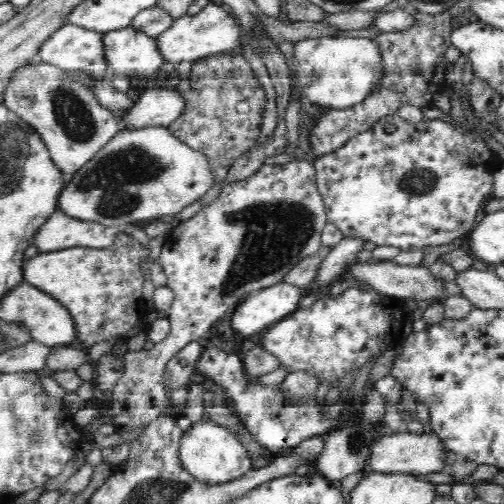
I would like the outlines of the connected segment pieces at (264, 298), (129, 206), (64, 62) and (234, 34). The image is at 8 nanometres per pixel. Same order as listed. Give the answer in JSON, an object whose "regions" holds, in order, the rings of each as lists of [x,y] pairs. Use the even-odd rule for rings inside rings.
{"regions":[[[[280,282],[251,293],[235,308],[230,326],[244,338],[256,337],[259,331],[298,309],[305,292],[294,284]]],[[[124,125],[90,162],[72,175],[72,180],[60,194],[57,209],[63,210],[68,217],[123,228],[136,220],[150,220],[164,214],[177,215],[192,202],[200,200],[211,191],[212,178],[214,178],[214,172],[212,172],[210,157],[199,149],[184,144],[184,141],[176,137],[166,125],[140,125],[139,127]]],[[[66,23],[42,44],[37,58],[66,71],[84,70],[84,72],[90,73],[90,76],[93,76],[96,81],[108,77],[106,53],[103,51],[103,33],[98,29]]],[[[210,1],[195,16],[186,13],[184,16],[174,19],[171,27],[156,39],[158,39],[160,53],[166,57],[166,62],[176,65],[184,60],[195,62],[198,59],[212,56],[212,54],[220,54],[220,52],[228,54],[228,50],[234,50],[236,46],[242,44],[242,40],[238,40],[238,38],[240,38],[238,28],[236,28],[234,20],[222,10],[222,4]]]]}

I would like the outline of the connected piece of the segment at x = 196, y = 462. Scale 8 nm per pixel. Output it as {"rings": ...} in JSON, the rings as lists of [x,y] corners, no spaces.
{"rings":[[[199,421],[192,423],[184,431],[179,444],[179,459],[183,461],[184,469],[192,476],[210,483],[232,480],[253,470],[253,459],[246,453],[245,446],[233,435],[233,432],[214,421]]]}

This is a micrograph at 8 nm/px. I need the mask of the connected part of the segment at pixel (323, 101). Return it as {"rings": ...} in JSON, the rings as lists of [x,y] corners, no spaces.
{"rings":[[[322,36],[294,44],[294,68],[304,96],[318,106],[349,110],[361,103],[383,79],[378,41],[360,37]]]}

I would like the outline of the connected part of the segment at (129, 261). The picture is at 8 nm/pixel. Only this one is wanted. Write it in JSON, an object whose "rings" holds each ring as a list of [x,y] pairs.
{"rings":[[[122,234],[108,248],[73,247],[53,250],[53,252],[48,253],[38,253],[35,258],[27,260],[23,265],[23,278],[26,283],[51,293],[56,300],[67,307],[72,318],[75,318],[79,334],[74,340],[74,345],[88,350],[98,342],[106,342],[106,340],[126,341],[130,330],[141,323],[147,325],[145,316],[149,309],[144,301],[144,282],[146,280],[140,264],[144,260],[148,261],[149,256],[149,248],[144,248],[138,239]]]}

